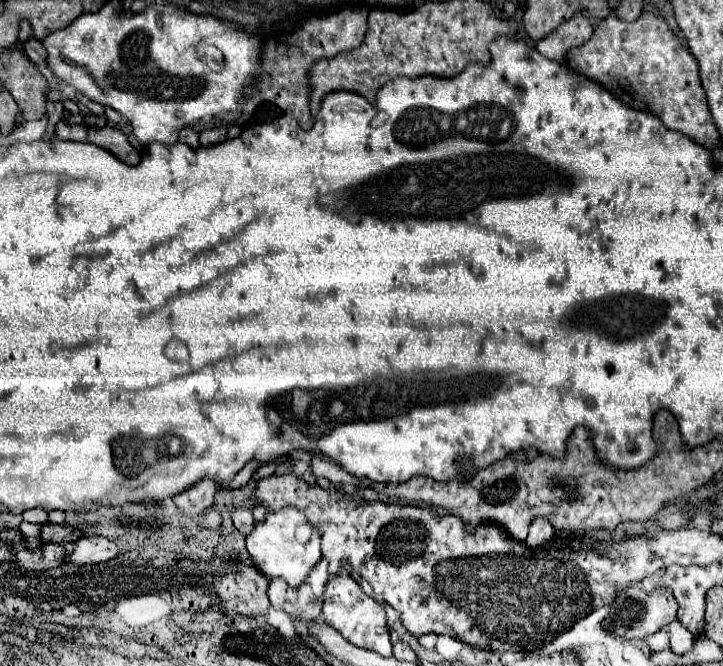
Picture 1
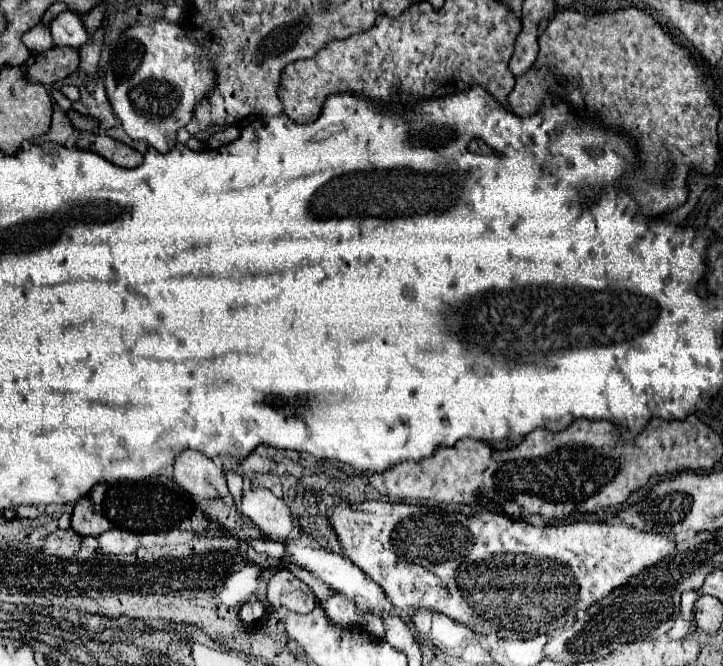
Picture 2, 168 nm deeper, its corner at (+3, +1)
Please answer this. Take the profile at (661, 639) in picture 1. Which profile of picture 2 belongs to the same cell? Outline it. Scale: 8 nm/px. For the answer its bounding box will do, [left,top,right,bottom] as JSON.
[669,618,695,640]

